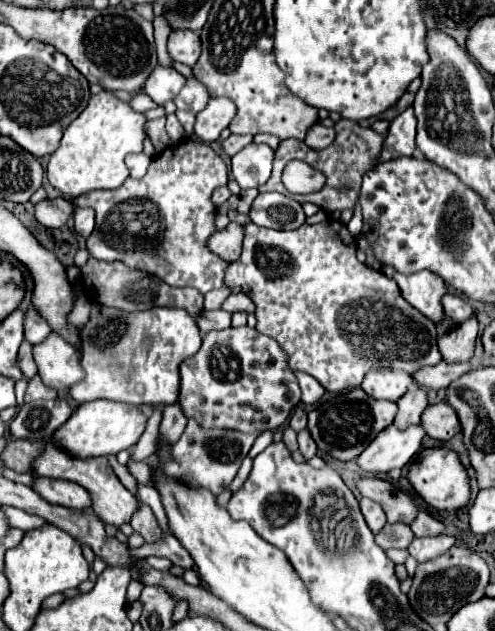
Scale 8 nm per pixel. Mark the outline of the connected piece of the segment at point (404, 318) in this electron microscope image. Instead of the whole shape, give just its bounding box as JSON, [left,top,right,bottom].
[225,219,443,391]

